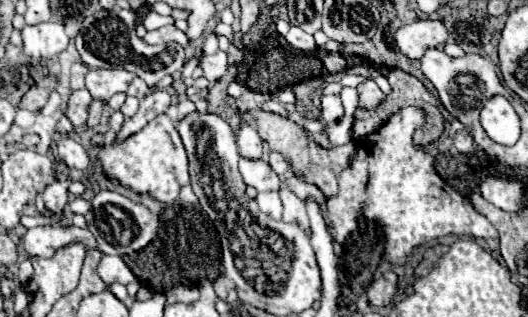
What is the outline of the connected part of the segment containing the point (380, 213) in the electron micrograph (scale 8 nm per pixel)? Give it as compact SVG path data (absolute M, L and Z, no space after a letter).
M405 108L399 114L393 114L377 132L357 140L355 160L343 170L339 192L325 202L325 218L337 242L343 242L349 230L357 228L361 216L383 224L387 236L383 258L395 264L407 262L413 246L439 236L467 236L476 240L497 238L495 226L475 212L465 196L441 180L435 170L435 158L413 144L411 136L421 124L423 112L419 108Z

